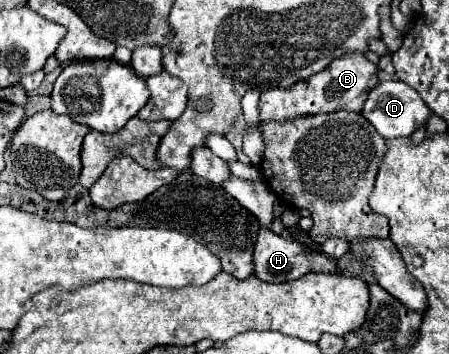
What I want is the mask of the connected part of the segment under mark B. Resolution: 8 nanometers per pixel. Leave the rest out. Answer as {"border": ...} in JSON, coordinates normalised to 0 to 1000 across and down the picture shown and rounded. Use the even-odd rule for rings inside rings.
{"border":[[[773,150],[759,167],[746,167],[724,201],[706,206],[697,223],[666,229],[639,251],[604,251],[581,263],[581,342],[639,342],[657,325],[693,319],[737,319],[737,314],[791,314],[804,319],[817,268],[840,246],[844,189],[813,167],[804,150]]]}

